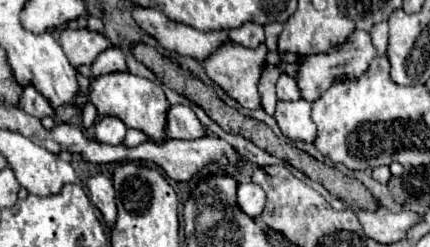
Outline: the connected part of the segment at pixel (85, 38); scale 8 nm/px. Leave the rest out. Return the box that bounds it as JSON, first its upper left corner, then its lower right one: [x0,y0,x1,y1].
[60,28,114,68]

